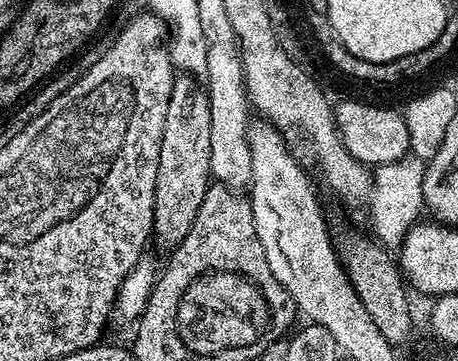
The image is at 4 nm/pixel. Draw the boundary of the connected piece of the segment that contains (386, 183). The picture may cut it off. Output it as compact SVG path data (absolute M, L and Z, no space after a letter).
M406 156L397 162L388 162L386 166L378 166L372 171L367 207L369 206L369 222L374 230L372 233L382 246L400 247L409 229L416 226L422 217L425 210L423 200L425 168L426 163L422 159Z

